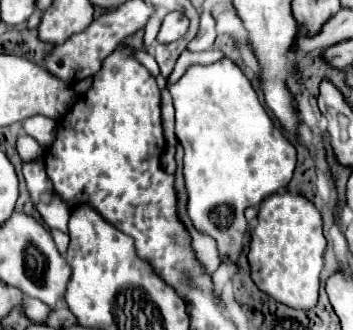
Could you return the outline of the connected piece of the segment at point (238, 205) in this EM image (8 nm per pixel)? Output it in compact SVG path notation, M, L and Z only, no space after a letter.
M221 59L221 61L213 63L213 65L193 65L193 67L189 67L175 85L169 85L169 91L171 91L171 97L173 97L173 105L175 105L175 135L177 135L179 143L185 149L185 157L183 157L183 179L185 179L185 189L187 189L187 213L189 213L189 219L191 219L193 227L199 233L205 233L205 235L209 235L209 237L215 239L219 257L221 259L227 257L237 267L237 259L239 259L239 255L243 251L243 237L245 237L245 231L247 231L247 221L245 221L245 215L243 213L245 213L247 207L257 207L265 197L275 195L275 193L279 193L279 191L285 189L285 185L293 177L293 169L295 169L295 163L297 163L295 147L285 137L285 133L279 127L275 127L275 123L267 115L265 107L259 103L259 97L257 97L255 89L251 87L249 79L243 75L243 71L231 59Z

